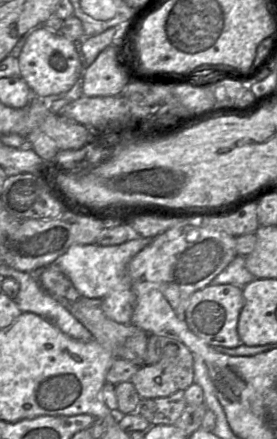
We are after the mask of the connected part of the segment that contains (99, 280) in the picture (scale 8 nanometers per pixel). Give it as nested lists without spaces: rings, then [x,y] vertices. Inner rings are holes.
[[[134,237],[122,244],[111,246],[99,244],[72,245],[57,258],[56,263],[81,295],[101,300],[101,309],[107,318],[120,324],[131,324],[131,318],[136,307],[136,296],[128,275],[128,263],[153,239]]]

